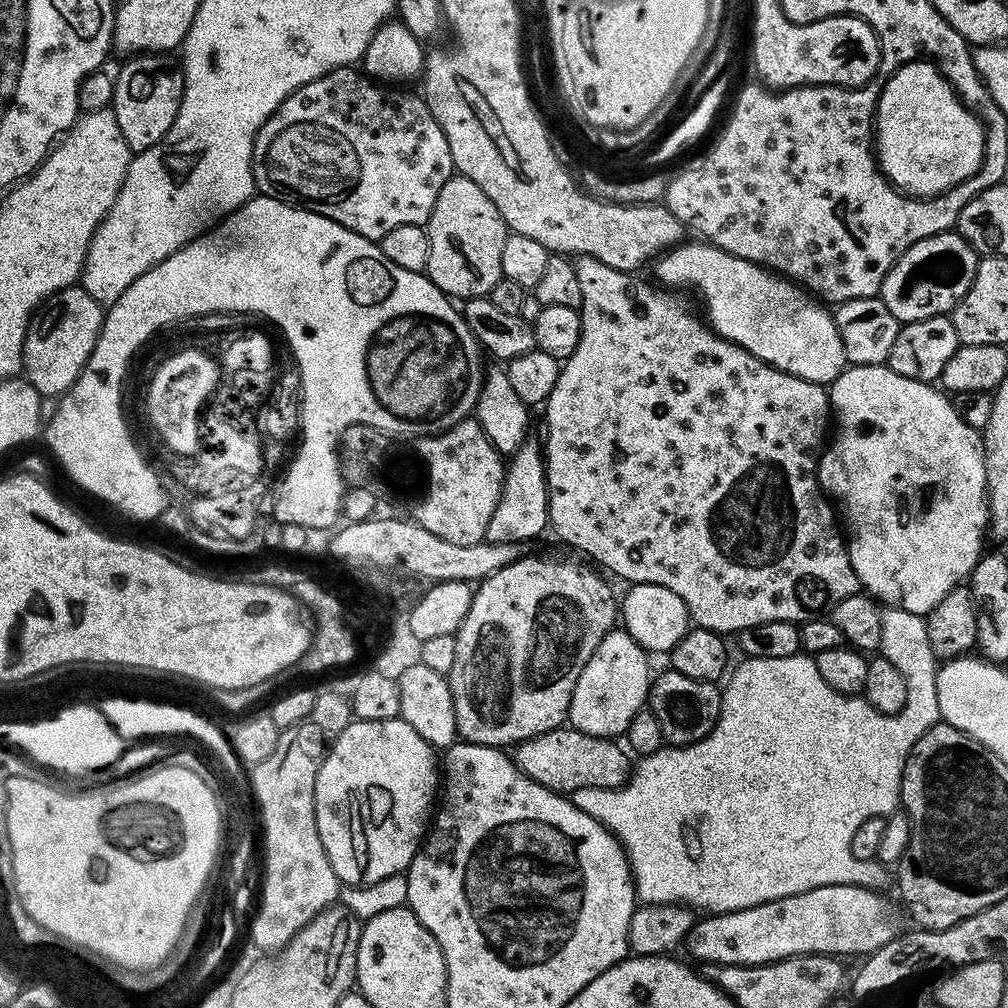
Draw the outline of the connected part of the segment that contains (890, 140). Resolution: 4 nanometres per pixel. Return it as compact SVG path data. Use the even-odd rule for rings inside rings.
M922 64L902 66L896 68L890 80L882 80L882 114L874 116L872 156L884 176L900 194L906 194L908 200L918 204L932 204L934 200L962 190L962 186L972 182L986 164L984 148L990 134L992 124L988 122L988 118L966 102L956 86L956 80L940 72L940 68L930 68ZM940 128L944 132L952 132L953 140L932 140L939 134Z

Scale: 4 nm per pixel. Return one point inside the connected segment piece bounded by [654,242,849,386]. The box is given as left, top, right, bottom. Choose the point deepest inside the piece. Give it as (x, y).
(754, 307)

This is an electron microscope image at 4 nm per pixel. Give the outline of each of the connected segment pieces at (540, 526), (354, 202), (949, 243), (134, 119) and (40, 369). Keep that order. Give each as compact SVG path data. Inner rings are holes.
M529 438L513 452L506 464L504 485L494 514L490 514L487 543L519 544L540 536L549 527L548 522L548 475L544 469L544 453L541 445Z
M352 66L336 68L318 77L314 82L306 82L281 102L275 114L258 130L252 143L252 177L256 188L264 188L265 192L271 192L272 195L307 204L308 208L316 208L316 212L326 212L328 216L335 216L336 220L343 220L354 234L380 242L384 236L400 226L427 225L434 210L434 202L438 202L438 194L442 194L442 186L446 186L446 182L454 174L454 169L450 158L450 146L446 143L446 134L442 134L442 126L434 122L434 114L430 114L423 95L416 93L415 96L412 92L395 92L392 88L379 88L371 75L363 76L362 73L355 72L356 70Z
M955 230L922 238L896 259L884 277L879 299L901 324L951 313L966 290L970 290L977 259L977 252Z
M158 52L136 54L125 59L128 61L121 66L120 73L115 73L110 107L118 118L118 127L122 130L122 138L126 138L126 146L133 154L150 150L150 146L162 142L162 138L168 133L170 126L174 126L174 118L178 114L184 93L184 82L178 82L178 80L184 80L184 73L181 65L177 61L175 64L171 60L172 58L171 55Z
M79 286L54 293L36 309L24 339L24 367L22 376L41 397L59 398L67 392L86 366L98 334L104 325L105 309L86 290Z

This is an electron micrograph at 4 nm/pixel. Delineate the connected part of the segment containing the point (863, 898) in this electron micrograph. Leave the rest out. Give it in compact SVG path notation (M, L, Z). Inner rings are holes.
M831 884L830 886L818 886L806 890L802 894L794 894L790 898L778 898L774 902L766 902L759 904L753 908L746 910L738 910L737 912L721 912L719 914L708 914L703 918L697 919L692 927L688 930L686 937L686 949L694 959L700 960L704 964L773 964L779 960L788 960L791 956L834 956L837 958L845 958L844 956L865 957L869 952L878 950L882 946L886 946L886 942L890 942L901 931L902 925L896 917L896 912L892 909L892 904L886 897L880 896L879 891L871 888L863 888L860 884Z

